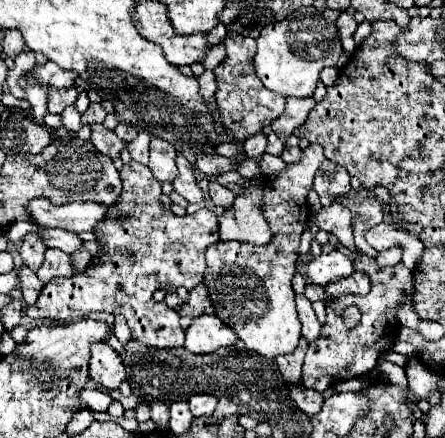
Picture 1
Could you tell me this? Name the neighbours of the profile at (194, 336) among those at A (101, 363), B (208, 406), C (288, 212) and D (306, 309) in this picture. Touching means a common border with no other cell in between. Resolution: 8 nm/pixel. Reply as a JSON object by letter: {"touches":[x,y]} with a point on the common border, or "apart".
{"A":"apart","B":"apart","C":{"touches":[226,325]},"D":"apart"}

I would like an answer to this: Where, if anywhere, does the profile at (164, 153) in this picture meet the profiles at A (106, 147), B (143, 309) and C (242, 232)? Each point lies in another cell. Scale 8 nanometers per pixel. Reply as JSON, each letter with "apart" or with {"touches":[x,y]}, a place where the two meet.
{"A":"apart","B":{"touches":[153,175]},"C":"apart"}

